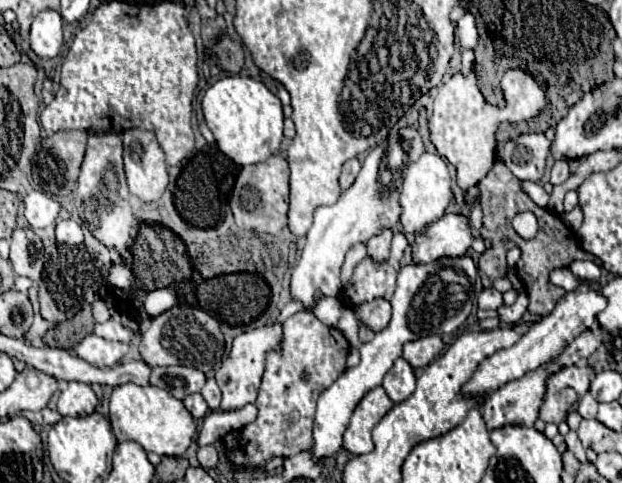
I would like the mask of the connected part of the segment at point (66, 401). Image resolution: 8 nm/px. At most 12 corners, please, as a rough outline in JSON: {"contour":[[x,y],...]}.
{"contour":[[67,383],[57,409],[65,417],[89,415],[97,395],[87,383]]}

